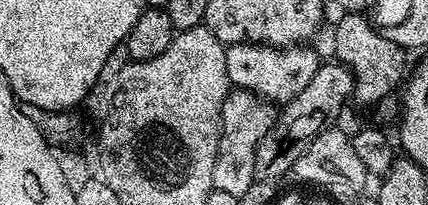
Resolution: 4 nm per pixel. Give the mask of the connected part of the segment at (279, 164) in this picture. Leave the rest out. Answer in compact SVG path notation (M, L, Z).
M326 61L311 76L307 88L296 94L291 101L284 103L282 114L276 115L273 126L263 136L255 156L255 179L281 178L293 169L295 160L314 136L326 129L327 123L333 124L341 114L341 109L353 97L353 74L346 66L336 61Z

